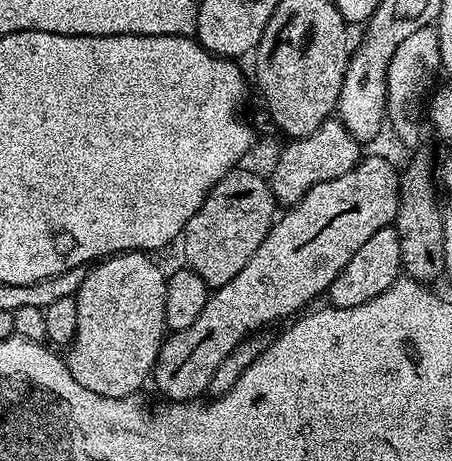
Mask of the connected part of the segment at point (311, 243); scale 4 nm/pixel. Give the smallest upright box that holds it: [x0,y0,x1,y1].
[151,155,399,402]

